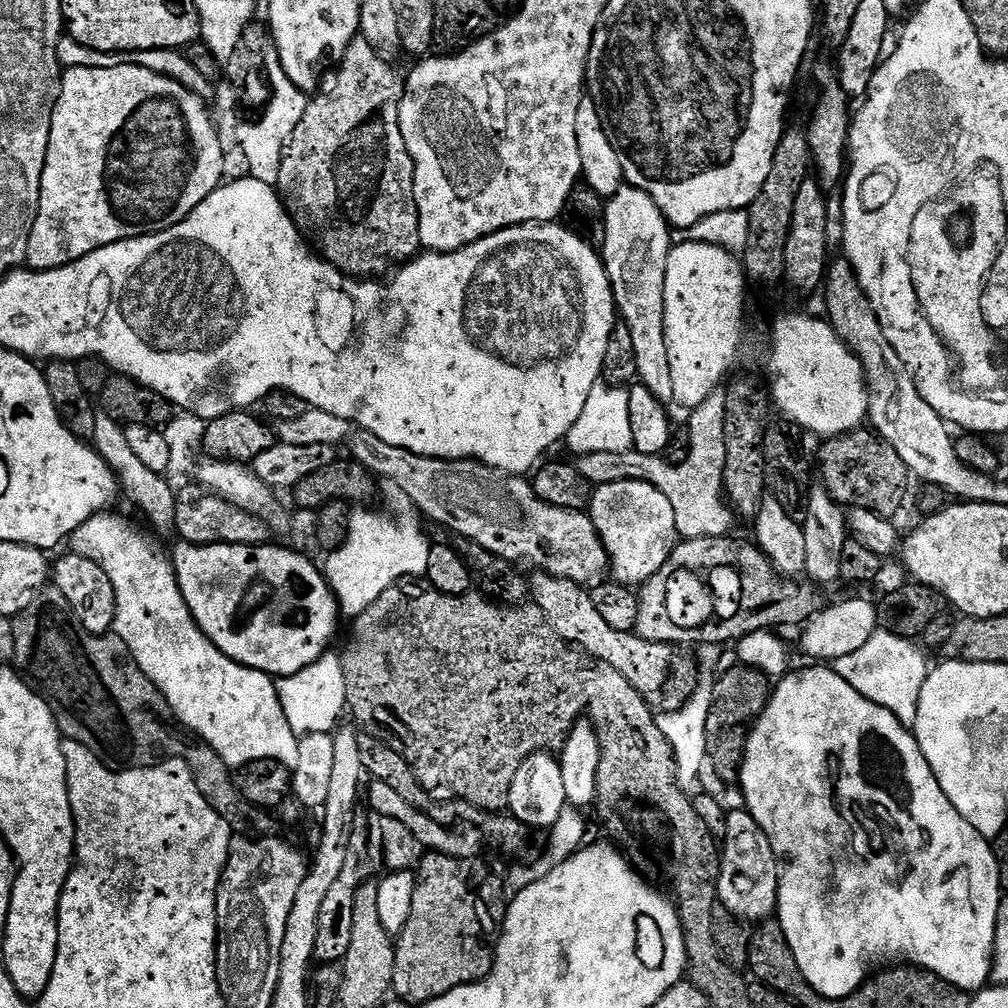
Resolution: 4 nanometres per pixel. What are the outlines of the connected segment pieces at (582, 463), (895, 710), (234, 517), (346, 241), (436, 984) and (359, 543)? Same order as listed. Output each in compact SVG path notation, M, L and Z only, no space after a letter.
M717 390L706 398L697 408L691 409L686 425L690 438L690 454L686 462L675 466L667 464L663 455L643 456L636 451L618 454L586 454L576 456L574 463L578 474L594 486L610 482L641 480L653 484L674 506L676 535L684 540L706 538L707 536L726 536L733 530L734 512L724 495L724 467L726 466L726 395Z
M892 638L889 641L877 654L873 664L856 664L856 656L847 656L839 660L834 670L842 678L846 678L846 682L850 682L850 686L854 686L854 690L858 690L862 698L870 698L870 702L890 710L890 714L897 716L905 726L912 726L918 718L924 683L930 678L928 664L924 661L923 654L912 645L915 643L911 639Z
M191 482L176 493L176 527L175 531L180 532L179 539L185 544L250 544L259 546L269 543L270 529L259 516L250 514L230 502L226 502L221 496L216 496L208 489L200 487L199 483Z
M363 38L353 40L352 45L344 51L342 59L335 65L336 73L333 76L332 73L325 75L322 87L309 99L308 109L302 114L302 122L298 122L294 134L288 139L288 147L284 149L282 166L278 174L278 182L275 185L279 198L284 203L288 215L295 222L300 235L304 237L305 241L314 245L315 251L323 259L349 278L379 277L381 275L379 272L386 271L391 264L403 266L421 251L420 223L416 213L416 199L412 193L414 168L400 129L400 100L404 96L405 77L399 76L384 60L387 59L377 52L374 46L370 46L368 40Z
M429 851L415 869L416 885L410 918L395 937L396 957L392 992L408 1004L427 1006L431 1000L450 994L450 990L476 984L492 973L496 964L496 945L504 926L506 901L501 873L492 872L484 860L455 860L452 854Z
M403 498L397 500L392 516L375 516L372 512L364 512L368 510L353 511L344 544L335 552L327 553L328 561L322 564L324 579L336 595L336 603L345 617L360 616L363 610L378 602L378 598L382 598L382 594L395 584L424 576L432 544L424 537L421 517L412 501Z

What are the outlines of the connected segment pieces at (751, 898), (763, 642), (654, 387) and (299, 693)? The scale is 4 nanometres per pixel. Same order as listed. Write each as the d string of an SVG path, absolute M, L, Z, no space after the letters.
M738 808L728 818L726 840L722 842L717 899L745 922L764 920L776 912L779 864L765 831L747 809Z
M756 631L752 635L744 636L737 643L736 648L738 648L738 656L734 652L728 652L732 650L724 651L721 644L701 645L697 651L699 654L696 654L696 660L702 677L697 683L696 693L677 711L659 713L657 715L659 729L667 738L673 750L674 759L677 764L677 780L681 789L690 790L697 785L700 767L707 757L706 718L709 717L710 702L713 701L712 692L716 681L714 675L728 673L730 670L739 667L739 664L745 667L756 668L770 678L782 678L790 670L788 652L783 642L771 631Z
M621 186L612 196L607 197L604 204L604 248L602 259L608 281L612 287L612 297L616 300L619 319L630 330L630 338L634 342L634 362L636 363L636 380L654 394L654 398L668 406L676 400L676 387L670 375L670 350L666 350L666 262L668 251L674 246L674 236L670 225L658 206L645 192L631 186Z
M325 653L308 668L292 677L281 677L276 689L283 713L296 736L309 736L310 733L330 734L339 725L338 718L347 707L345 672L341 668L340 656Z

